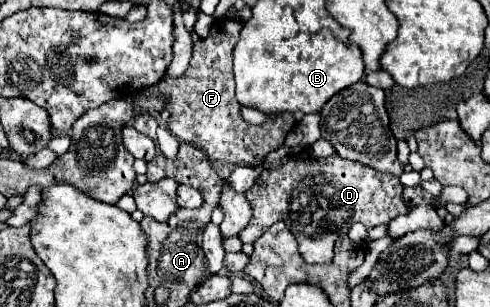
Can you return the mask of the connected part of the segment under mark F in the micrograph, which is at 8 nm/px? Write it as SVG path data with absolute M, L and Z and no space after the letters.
M217 19L211 27L209 37L199 39L193 45L189 69L181 77L163 77L157 85L135 91L133 95L125 95L123 99L135 105L137 97L165 97L165 109L171 113L167 123L179 141L197 145L213 161L257 167L269 151L279 149L283 145L285 135L295 127L295 119L291 113L277 113L269 115L267 121L261 125L249 125L241 117L239 103L235 99L231 59L233 49L239 41L241 27L243 25L235 19Z

